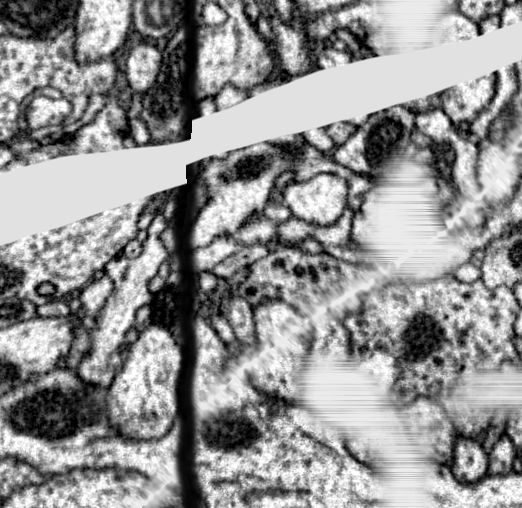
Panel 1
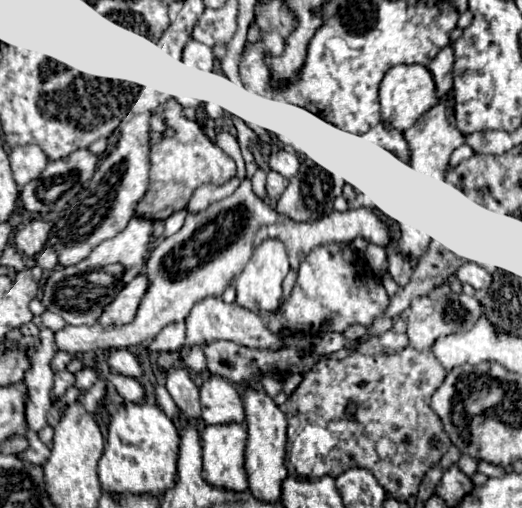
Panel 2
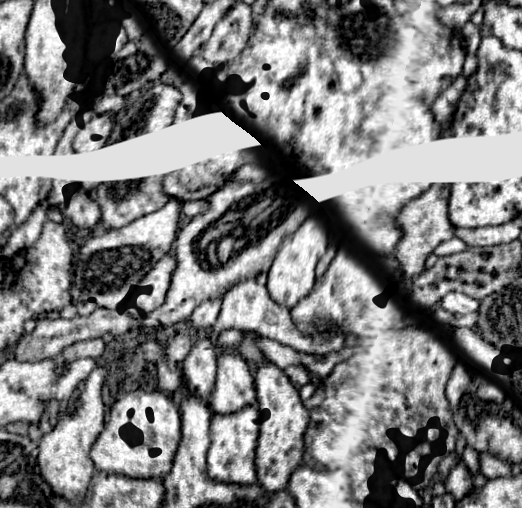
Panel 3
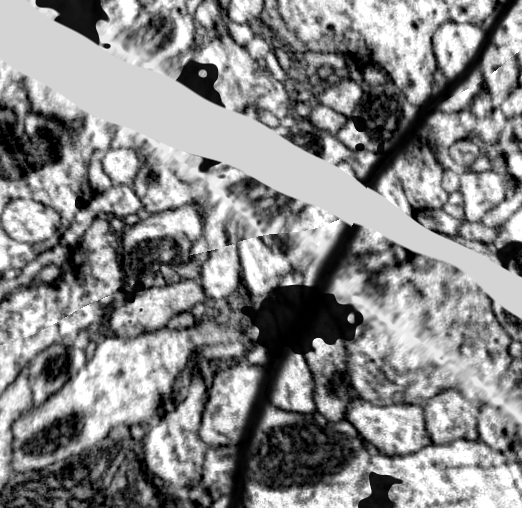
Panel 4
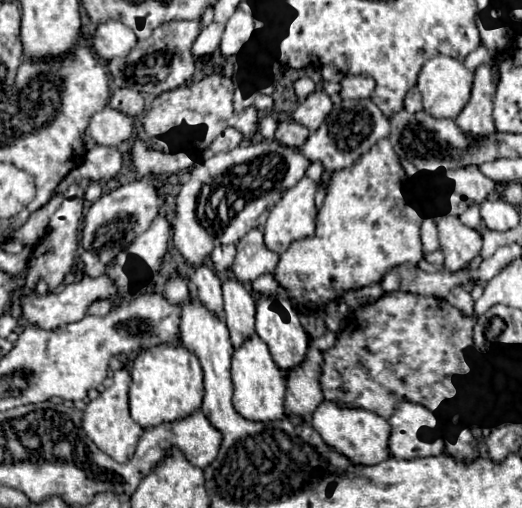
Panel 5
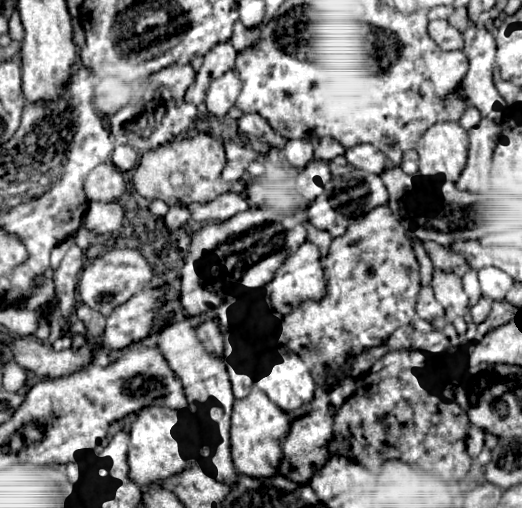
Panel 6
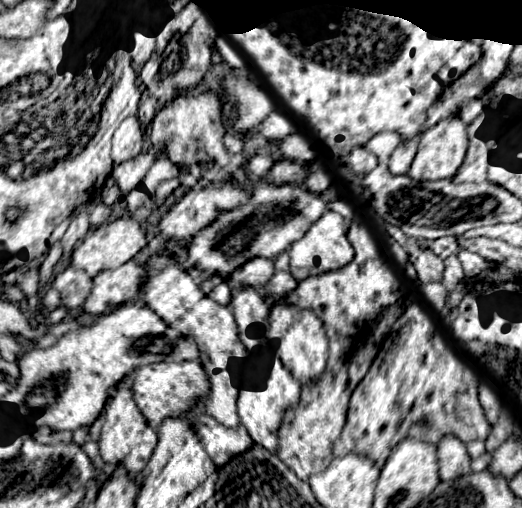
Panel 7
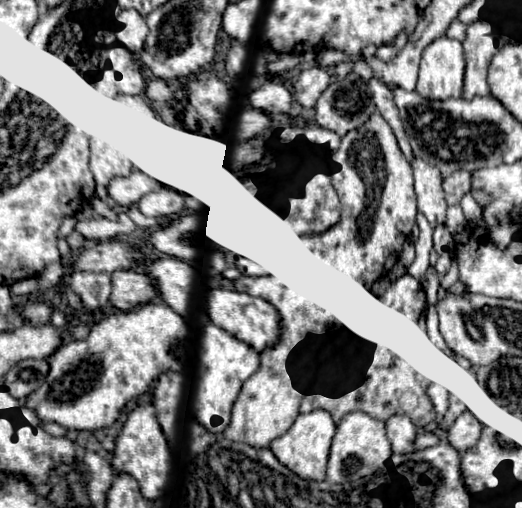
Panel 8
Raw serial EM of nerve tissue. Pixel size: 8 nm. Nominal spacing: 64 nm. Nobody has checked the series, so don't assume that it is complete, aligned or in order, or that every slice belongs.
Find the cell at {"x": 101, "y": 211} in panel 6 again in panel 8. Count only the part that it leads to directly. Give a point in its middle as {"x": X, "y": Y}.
{"x": 124, "y": 192}

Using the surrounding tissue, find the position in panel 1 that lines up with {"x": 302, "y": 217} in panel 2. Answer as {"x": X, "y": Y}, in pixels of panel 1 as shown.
{"x": 364, "y": 162}

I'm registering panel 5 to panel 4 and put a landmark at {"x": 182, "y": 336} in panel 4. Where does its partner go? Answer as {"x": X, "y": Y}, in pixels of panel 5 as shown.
{"x": 101, "y": 327}

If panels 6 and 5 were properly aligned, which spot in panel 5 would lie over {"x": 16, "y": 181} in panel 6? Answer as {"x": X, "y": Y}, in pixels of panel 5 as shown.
{"x": 19, "y": 122}

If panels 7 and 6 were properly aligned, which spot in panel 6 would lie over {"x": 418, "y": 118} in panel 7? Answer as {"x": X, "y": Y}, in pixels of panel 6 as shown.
{"x": 416, "y": 120}

